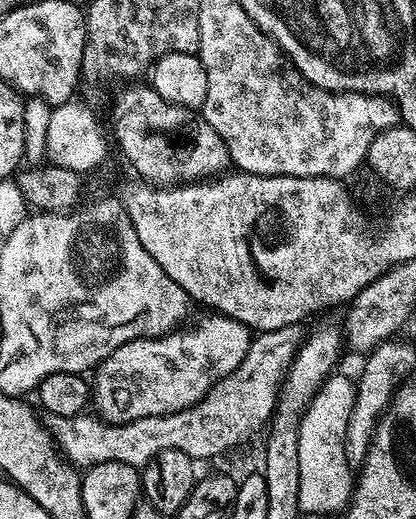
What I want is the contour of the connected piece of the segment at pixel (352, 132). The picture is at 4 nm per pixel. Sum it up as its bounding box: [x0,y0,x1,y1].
[198,45,400,179]

